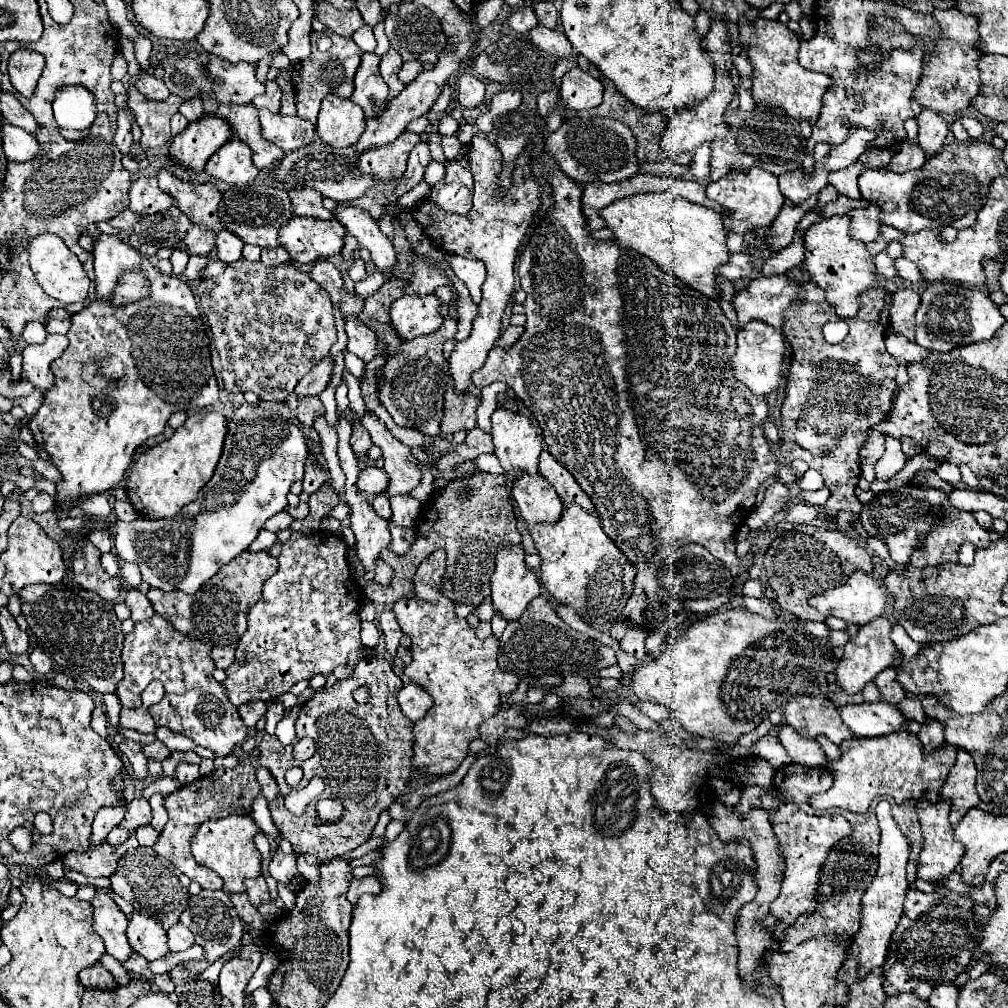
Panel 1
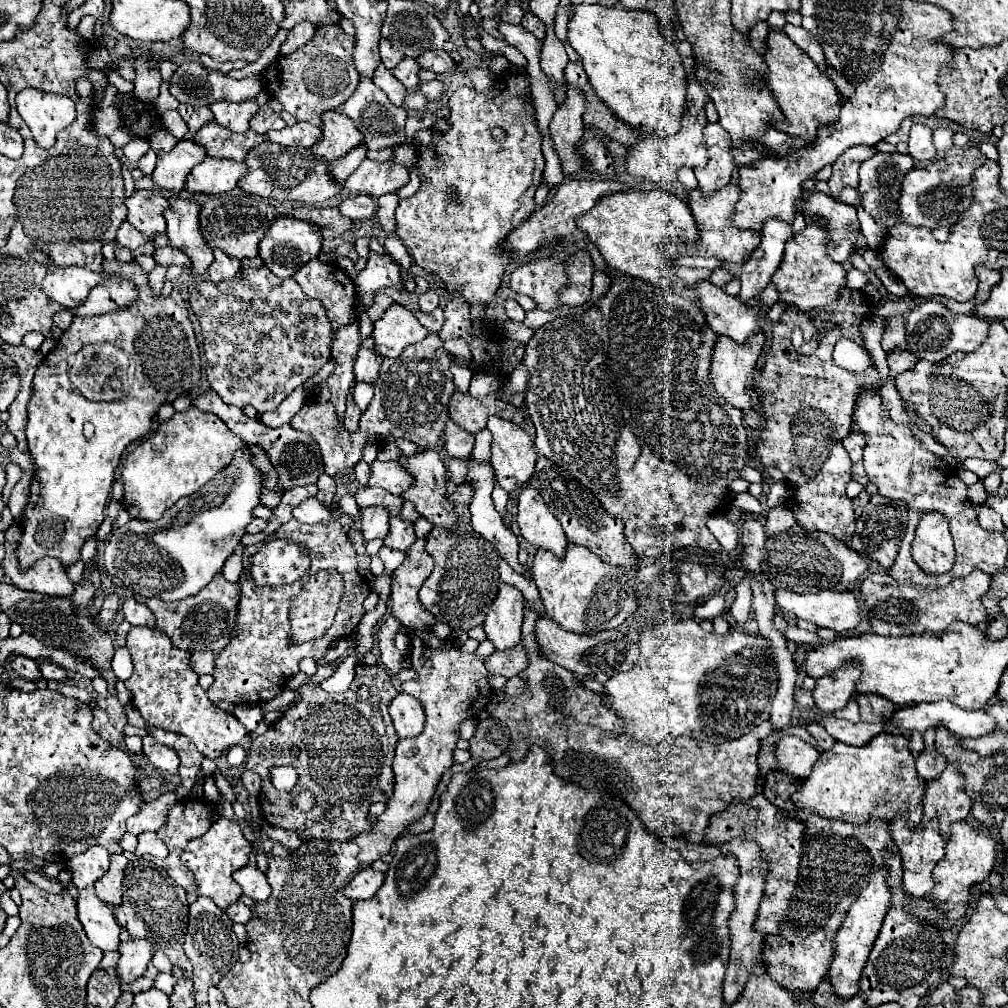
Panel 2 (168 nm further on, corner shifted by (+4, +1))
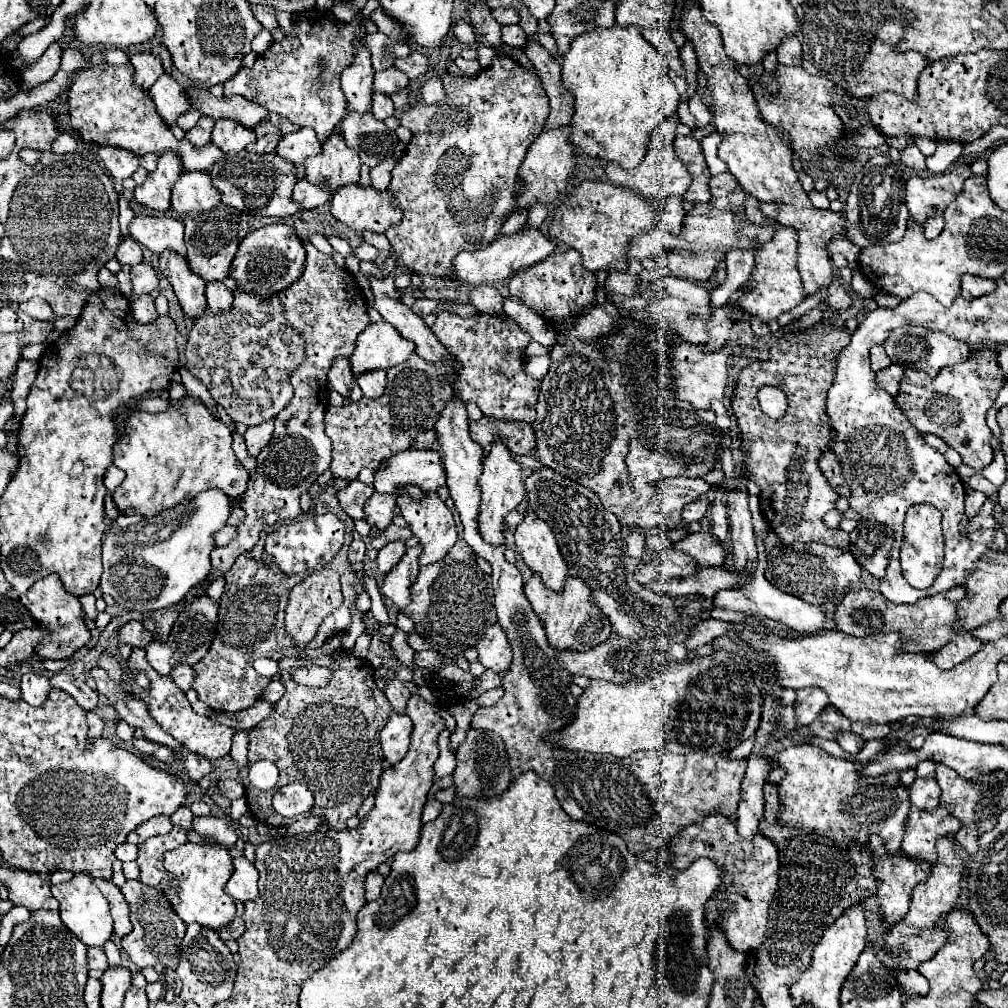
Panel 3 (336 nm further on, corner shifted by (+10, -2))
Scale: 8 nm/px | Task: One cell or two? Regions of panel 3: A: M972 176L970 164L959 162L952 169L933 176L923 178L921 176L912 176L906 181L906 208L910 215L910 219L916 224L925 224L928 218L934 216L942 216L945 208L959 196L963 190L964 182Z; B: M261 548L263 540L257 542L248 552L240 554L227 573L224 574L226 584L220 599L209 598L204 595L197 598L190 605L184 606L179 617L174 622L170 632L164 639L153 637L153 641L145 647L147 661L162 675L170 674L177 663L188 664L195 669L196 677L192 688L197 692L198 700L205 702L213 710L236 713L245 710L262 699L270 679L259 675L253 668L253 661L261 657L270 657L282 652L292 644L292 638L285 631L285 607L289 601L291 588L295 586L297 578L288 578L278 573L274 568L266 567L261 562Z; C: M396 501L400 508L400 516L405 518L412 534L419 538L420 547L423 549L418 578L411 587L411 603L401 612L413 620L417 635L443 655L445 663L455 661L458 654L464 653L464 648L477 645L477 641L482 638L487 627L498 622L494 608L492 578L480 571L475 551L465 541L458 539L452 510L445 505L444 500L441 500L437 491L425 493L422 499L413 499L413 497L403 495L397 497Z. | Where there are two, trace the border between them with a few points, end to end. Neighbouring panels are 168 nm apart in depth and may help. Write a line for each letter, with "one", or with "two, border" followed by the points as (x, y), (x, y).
A: one
B: two, border (218, 599), (215, 635), (208, 648), (208, 652), (193, 666)
C: two, border (459, 540), (441, 559), (421, 566)

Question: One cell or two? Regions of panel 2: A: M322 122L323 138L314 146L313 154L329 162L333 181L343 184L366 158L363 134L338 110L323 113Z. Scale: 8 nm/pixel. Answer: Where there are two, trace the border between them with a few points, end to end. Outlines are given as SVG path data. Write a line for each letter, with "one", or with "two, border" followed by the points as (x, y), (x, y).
A: two, border (363, 144), (355, 146), (343, 156), (329, 162)

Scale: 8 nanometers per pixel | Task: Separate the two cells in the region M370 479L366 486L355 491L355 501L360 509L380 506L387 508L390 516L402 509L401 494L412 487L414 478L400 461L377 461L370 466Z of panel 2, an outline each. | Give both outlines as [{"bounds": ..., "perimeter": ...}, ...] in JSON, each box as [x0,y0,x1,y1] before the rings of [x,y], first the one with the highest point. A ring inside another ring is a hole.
[{"bounds":[366,461,414,497],"perimeter":[[[377,461],[370,466],[370,479],[366,486],[385,489],[393,496],[400,497],[408,487],[412,487],[414,478],[400,461]]]},{"bounds":[353,487,404,516],"perimeter":[[[361,487],[361,489],[355,491],[353,497],[360,509],[380,506],[380,508],[387,508],[390,516],[396,516],[396,513],[402,509],[404,503],[404,499],[401,496],[393,496],[385,489],[379,487]]]}]

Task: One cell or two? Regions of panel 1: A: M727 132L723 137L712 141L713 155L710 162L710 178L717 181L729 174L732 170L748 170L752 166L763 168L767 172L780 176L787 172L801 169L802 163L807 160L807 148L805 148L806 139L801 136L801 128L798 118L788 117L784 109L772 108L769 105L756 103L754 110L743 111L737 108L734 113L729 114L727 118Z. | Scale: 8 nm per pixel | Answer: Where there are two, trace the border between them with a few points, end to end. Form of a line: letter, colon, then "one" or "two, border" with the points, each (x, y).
A: one

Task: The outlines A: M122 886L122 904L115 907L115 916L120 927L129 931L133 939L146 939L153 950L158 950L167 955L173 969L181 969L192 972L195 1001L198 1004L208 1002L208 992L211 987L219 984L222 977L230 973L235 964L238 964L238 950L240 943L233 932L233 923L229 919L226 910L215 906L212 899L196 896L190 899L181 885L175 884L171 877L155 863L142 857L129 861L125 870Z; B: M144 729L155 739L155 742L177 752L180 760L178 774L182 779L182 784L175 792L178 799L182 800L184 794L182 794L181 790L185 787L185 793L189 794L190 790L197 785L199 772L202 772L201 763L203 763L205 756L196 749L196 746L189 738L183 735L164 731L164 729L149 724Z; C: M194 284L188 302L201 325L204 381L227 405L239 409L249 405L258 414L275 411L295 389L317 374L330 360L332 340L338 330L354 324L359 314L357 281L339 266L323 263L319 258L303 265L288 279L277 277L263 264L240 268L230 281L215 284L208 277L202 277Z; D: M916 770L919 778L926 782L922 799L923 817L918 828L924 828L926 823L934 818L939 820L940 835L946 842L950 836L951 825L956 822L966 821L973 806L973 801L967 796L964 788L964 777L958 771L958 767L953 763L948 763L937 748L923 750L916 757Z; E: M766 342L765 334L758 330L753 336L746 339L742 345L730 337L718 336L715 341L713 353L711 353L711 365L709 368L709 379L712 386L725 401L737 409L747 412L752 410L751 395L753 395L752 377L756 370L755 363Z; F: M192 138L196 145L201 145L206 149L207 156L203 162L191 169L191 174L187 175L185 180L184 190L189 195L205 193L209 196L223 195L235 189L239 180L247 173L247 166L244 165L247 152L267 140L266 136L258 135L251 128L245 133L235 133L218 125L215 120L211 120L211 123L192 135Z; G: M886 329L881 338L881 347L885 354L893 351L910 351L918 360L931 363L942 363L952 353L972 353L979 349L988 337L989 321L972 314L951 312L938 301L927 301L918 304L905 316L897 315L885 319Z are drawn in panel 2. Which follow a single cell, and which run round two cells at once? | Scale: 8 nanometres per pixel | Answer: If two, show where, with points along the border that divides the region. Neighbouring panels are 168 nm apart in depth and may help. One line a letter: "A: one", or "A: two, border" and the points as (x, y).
A: two, border (191, 900), (187, 910), (187, 926), (183, 938), (183, 952), (190, 963), (192, 971)
B: one
C: two, border (291, 278), (306, 296), (316, 299), (322, 305), (330, 325), (331, 340)
D: two, border (947, 761), (941, 774), (926, 783)
E: one
F: two, border (207, 156), (231, 158), (243, 162)
G: two, border (905, 316), (904, 337), (906, 349)

